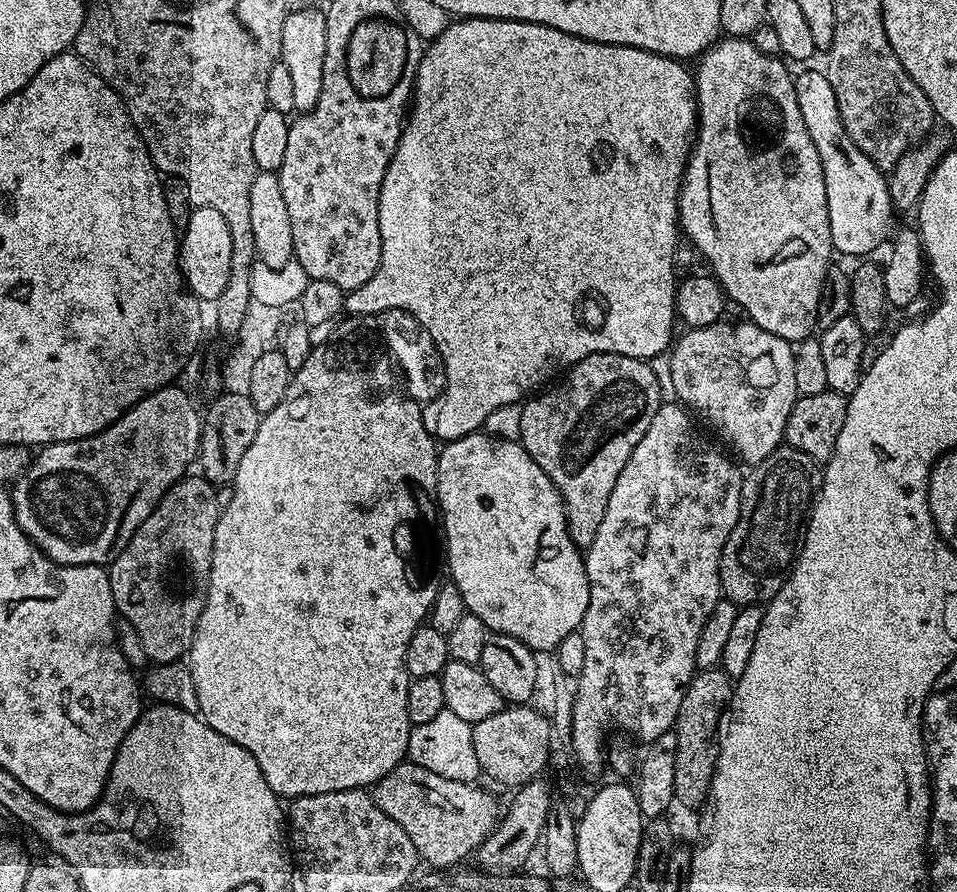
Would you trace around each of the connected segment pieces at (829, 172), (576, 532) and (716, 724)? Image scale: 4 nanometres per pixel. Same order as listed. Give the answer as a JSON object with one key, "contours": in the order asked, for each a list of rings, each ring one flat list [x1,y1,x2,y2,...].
{"contours":[[[823,71,820,72,804,72,801,76,795,77,796,97,798,98,798,110,802,110,802,122,806,122,806,130,810,134,810,142,814,142,814,146,818,150,818,158,822,162,822,174,826,178,826,206,830,214,830,234,832,235,832,247,837,253,840,252,844,256,860,256,856,258,864,258,867,252,872,252,888,235,892,232,892,216,894,217,894,209,892,199,890,198,890,190,888,189,888,181,885,173,874,162,870,162,870,158,866,158,866,154,862,154,862,150,858,150,858,146,854,146,854,142,850,138,850,134,846,134,846,126,842,126,842,118,838,114,838,98,834,98,834,86,830,86,827,75]],[[609,352,590,354,582,358,567,369,563,379,556,383,545,387,524,404,519,443,524,445,530,458,534,458,538,466,542,466,550,482,554,482,554,486,560,490,570,538,576,543,577,548,587,550,590,542,594,542,594,534,598,534,598,526,606,514,610,490,614,490,614,482,618,482,622,466,630,462,634,446,642,442,642,434,646,434,654,414,658,414,662,397,658,378,654,378,654,370,649,361,626,358,622,354]],[[719,666,697,671,688,683,682,706,678,706,674,729,678,738,678,754,674,758,674,794,675,803,681,804,681,809,687,810,690,806,700,803,704,788,707,788,713,756,720,753,720,719,724,709,728,707,733,687,733,677,726,675,724,669]]]}

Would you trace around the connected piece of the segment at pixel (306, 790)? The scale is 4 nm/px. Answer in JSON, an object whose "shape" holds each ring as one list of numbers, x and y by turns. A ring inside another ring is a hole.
{"shape":[[317,343,317,344,316,344,316,345,315,345,315,347,313,347,313,349,312,349,312,353,311,353,311,354,310,354,310,356,309,356,309,357,308,357,308,359,307,359,307,360,306,360,306,362,304,362,304,363,303,363,303,365,302,365,302,368,301,368,301,369,298,369,298,370,296,370,296,371,293,371,293,374,292,374,292,381,290,381,290,383,289,383,289,384,288,384,288,389,287,389,287,390,286,390,286,394,282,394,282,402,278,402,278,406,274,406,274,410,270,410,270,411,269,411,269,412,265,412,265,413,263,413,263,415,261,415,261,418,260,418,260,425,259,425,259,426,258,426,258,434,254,434,254,442,250,442,250,446,249,446,249,448,248,448,248,449,246,449,246,455,244,455,244,457,243,457,243,458,242,458,242,462,238,462,238,474,237,474,237,475,236,475,236,477,234,477,234,478,233,478,233,480,232,480,232,483,231,483,231,485,230,485,230,495,229,495,229,498,228,498,228,505,226,505,226,506,225,506,225,508,222,508,222,509,220,509,220,517,219,517,219,518,218,518,218,526,214,526,214,548,213,548,213,550,212,550,212,561,211,561,211,562,210,562,210,574,209,574,209,575,208,575,208,593,207,593,207,594,206,594,206,602,205,602,205,603,204,603,204,609,203,609,203,610,202,610,202,614,201,614,201,615,200,615,200,617,199,617,199,618,198,618,198,622,197,622,197,623,196,623,196,629,195,629,195,630,194,630,194,634,193,634,193,635,192,635,192,644,191,644,191,645,190,645,190,647,189,647,189,648,188,648,188,650,187,650,187,653,186,653,186,665,187,665,187,668,188,668,188,669,189,669,189,671,191,671,191,672,192,672,192,676,193,676,193,682,194,682,194,688,195,688,195,689,196,689,196,690,197,690,197,698,198,698,198,704,197,704,197,706,198,706,198,708,199,708,199,711,198,711,198,712,199,712,199,715,200,715,200,716,201,716,201,717,202,717,202,719,204,719,204,721,206,721,206,722,207,722,207,724,209,724,209,725,210,725,210,726,211,726,211,728,213,728,213,729,214,729,214,730,218,730,218,734,222,734,222,738,230,738,230,742,238,742,238,746,242,746,242,750,246,750,246,751,247,751,247,752,248,752,248,753,249,753,249,754,250,754,250,755,251,755,251,756,252,756,252,757,253,757,253,758,254,758,254,762,258,762,258,770,262,770,262,778,266,778,266,782,267,782,267,783,268,783,268,785,269,785,269,786,270,786,270,790,274,790,274,791,275,791,275,792,276,792,276,794,277,794,277,796,279,796,279,797,281,797,281,798,295,798,295,797,298,797,298,796,309,796,309,795,310,795,310,794,330,794,330,793,331,793,331,792,337,792,337,791,338,791,338,790,350,790,350,789,351,789,351,788,363,788,363,789,367,789,367,788,368,788,368,787,369,787,369,786,371,786,371,785,373,785,373,784,376,784,376,783,377,783,377,782,379,782,379,780,380,780,380,779,381,779,381,778,382,778,382,777,383,777,383,776,385,776,385,775,386,775,386,774,390,774,390,770,394,770,394,766,398,766,398,765,399,765,399,764,403,764,403,763,405,763,405,760,406,760,406,757,407,757,407,754,408,754,408,735,410,735,410,734,411,734,411,732,412,732,412,729,413,729,413,727,414,727,414,725,413,725,413,724,412,724,412,723,411,723,411,722,410,722,410,718,409,718,409,717,408,717,408,715,407,715,407,714,406,714,406,694,407,694,407,693,408,693,408,685,409,685,409,683,410,683,410,677,409,677,409,674,408,674,408,671,407,671,407,670,406,670,406,666,405,666,405,665,404,665,404,659,405,659,405,658,406,658,406,642,410,642,410,634,414,634,414,630,415,630,415,629,416,629,416,628,419,628,419,627,420,627,420,625,421,625,421,624,423,624,423,623,425,623,425,621,427,621,427,620,428,620,428,619,429,619,429,616,430,616,430,613,431,613,431,611,432,611,432,603,433,603,433,602,434,602,434,598,435,598,435,597,436,597,436,591,437,591,437,590,438,590,438,589,439,589,439,588,440,588,440,585,441,585,441,581,440,581,440,580,439,580,439,579,437,579,437,580,436,580,436,567,438,567,438,566,439,566,439,564,440,564,440,567,441,567,441,564,442,564,442,560,441,560,441,557,440,557,440,560,439,560,439,558,438,558,438,557,436,557,436,551,438,551,438,550,439,550,439,548,440,548,440,551,441,551,441,548,442,548,442,532,441,532,441,529,440,529,440,528,439,528,439,527,438,527,438,501,437,501,437,499,436,499,436,457,437,457,437,455,438,455,438,444,437,444,437,441,436,441,436,440,435,440,435,439,434,439,434,437,433,437,433,436,432,436,432,435,431,435,431,434,430,434,430,433,428,433,428,431,427,431,427,430,426,430,426,429,425,429,425,428,416,428,416,430,394,430,394,428,390,428,390,430,388,430,388,428,384,428,384,426,380,426,380,394,378,394,378,392,364,392,364,390,358,390,358,372,352,372,352,370,350,370,350,372,348,372,348,366,350,366,350,364,346,364,346,372,342,372,342,364,340,364,340,372,338,372,338,364,334,364,334,362,338,362,338,360,340,360,340,362,344,362,344,358,346,358,346,362,348,362,348,360,350,360,350,358,354,358,354,356,356,356,356,350,348,350,348,344,336,344,336,348,324,348,324,347,322,347,322,345,320,345,320,344,319,344,319,343]]}

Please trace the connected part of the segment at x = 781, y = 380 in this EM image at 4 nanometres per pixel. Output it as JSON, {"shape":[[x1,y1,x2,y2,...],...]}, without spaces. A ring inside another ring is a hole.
{"shape":[[724,323,688,328,685,336,671,345,670,370,674,378,674,396,697,417,700,415,748,466,755,466,762,463,775,448,781,447,784,440,786,418,790,418,790,410,794,410,798,399,794,378,796,353,789,341,770,334,770,330,762,330,757,324]]}

